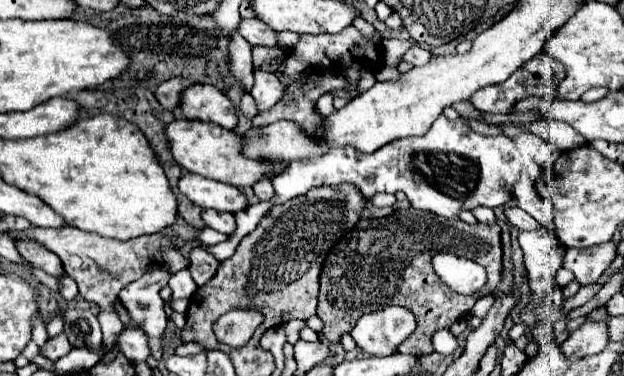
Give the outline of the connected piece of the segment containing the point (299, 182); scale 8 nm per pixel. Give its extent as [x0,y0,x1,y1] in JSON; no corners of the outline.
[210,114,522,262]

